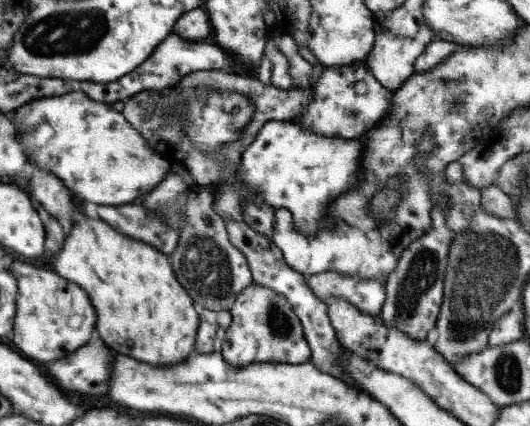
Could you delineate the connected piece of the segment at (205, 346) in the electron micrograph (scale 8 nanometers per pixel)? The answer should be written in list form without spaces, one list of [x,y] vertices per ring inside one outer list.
[[[195,306],[198,313],[197,337],[195,337],[195,351],[197,353],[211,353],[220,351],[221,342],[230,324],[228,311],[211,311]]]

